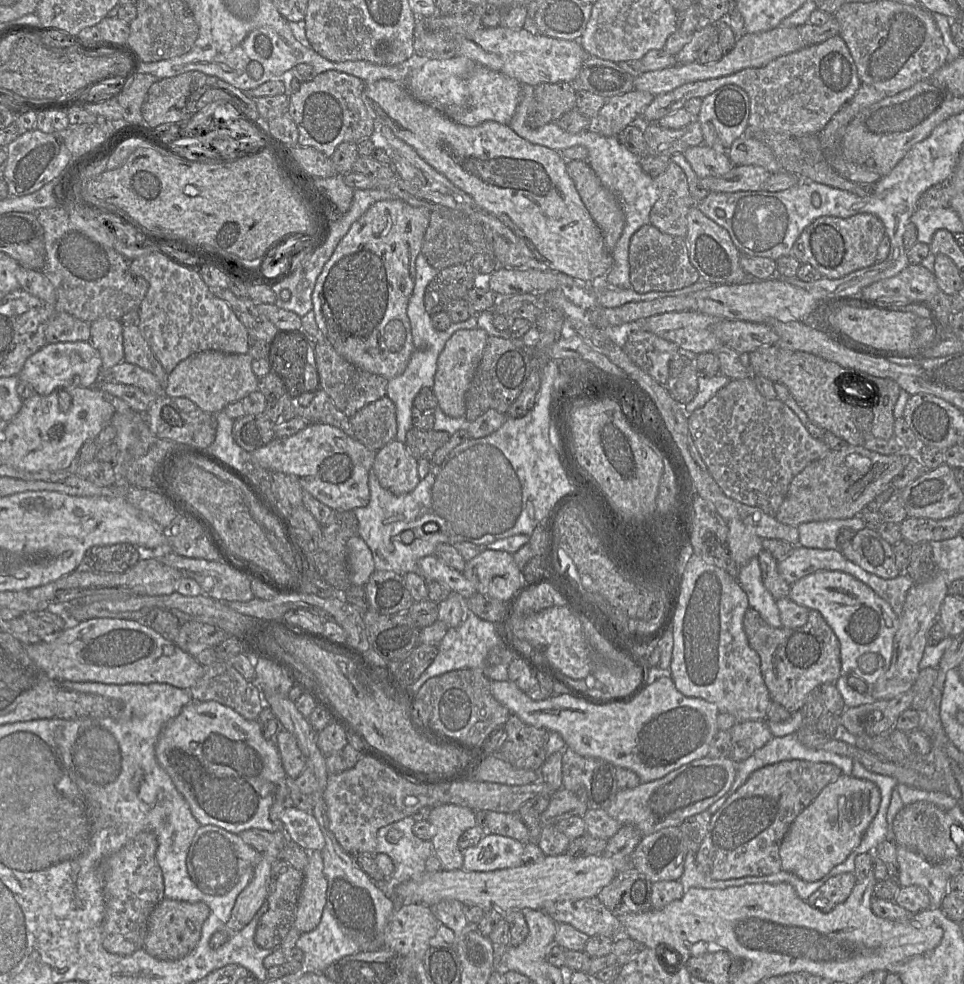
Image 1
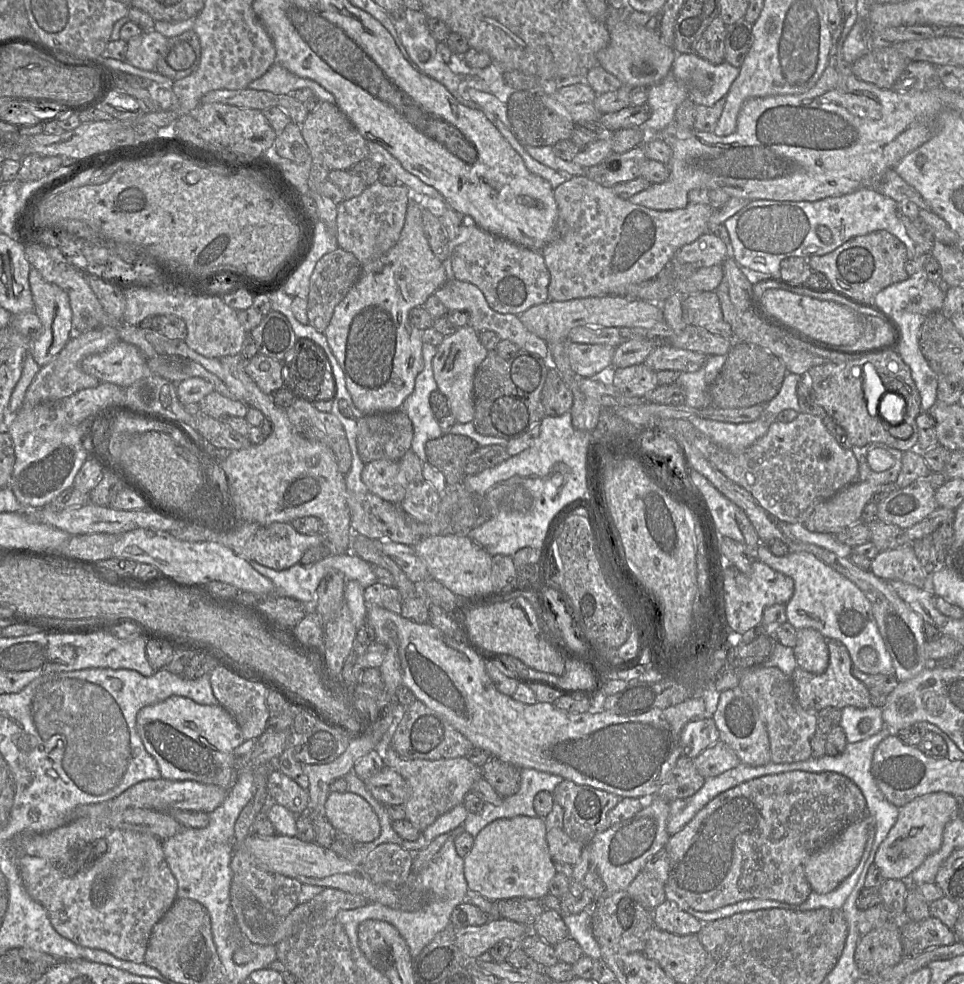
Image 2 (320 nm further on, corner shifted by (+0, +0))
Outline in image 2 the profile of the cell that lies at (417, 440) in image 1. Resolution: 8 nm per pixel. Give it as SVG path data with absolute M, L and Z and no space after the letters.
M445 433L425 444L426 461L443 473L446 485L462 484L467 458L479 447L470 437Z

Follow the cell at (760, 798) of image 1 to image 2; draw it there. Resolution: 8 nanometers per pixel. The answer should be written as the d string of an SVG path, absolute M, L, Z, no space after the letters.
M793 770L753 778L717 795L679 832L670 836L665 846L670 856L666 885L700 912L714 911L749 899L800 905L812 892L805 876L808 859L849 825L866 816L868 808L862 791L840 773Z

